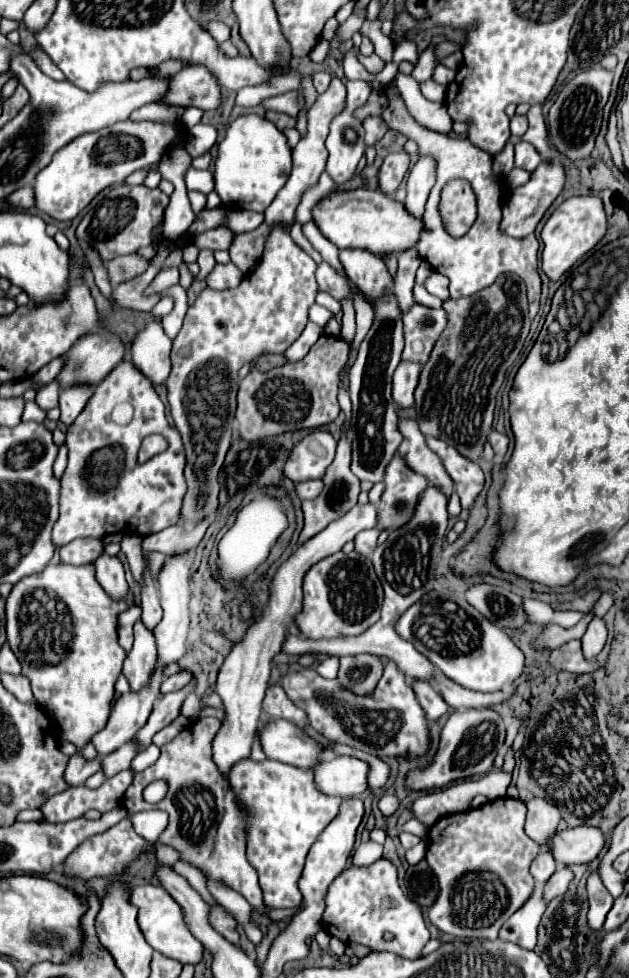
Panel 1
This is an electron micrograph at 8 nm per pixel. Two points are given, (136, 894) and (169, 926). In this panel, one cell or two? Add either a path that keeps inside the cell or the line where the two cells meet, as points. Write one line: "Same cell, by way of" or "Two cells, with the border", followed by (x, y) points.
Same cell, by way of (153, 908)

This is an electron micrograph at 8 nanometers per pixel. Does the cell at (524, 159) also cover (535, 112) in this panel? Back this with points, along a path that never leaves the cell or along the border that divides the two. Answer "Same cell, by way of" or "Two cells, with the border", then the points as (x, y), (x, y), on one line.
Two cells, with the border (521, 140), (527, 141), (528, 143), (535, 145), (535, 148), (539, 151), (539, 156), (542, 156), (543, 160)

